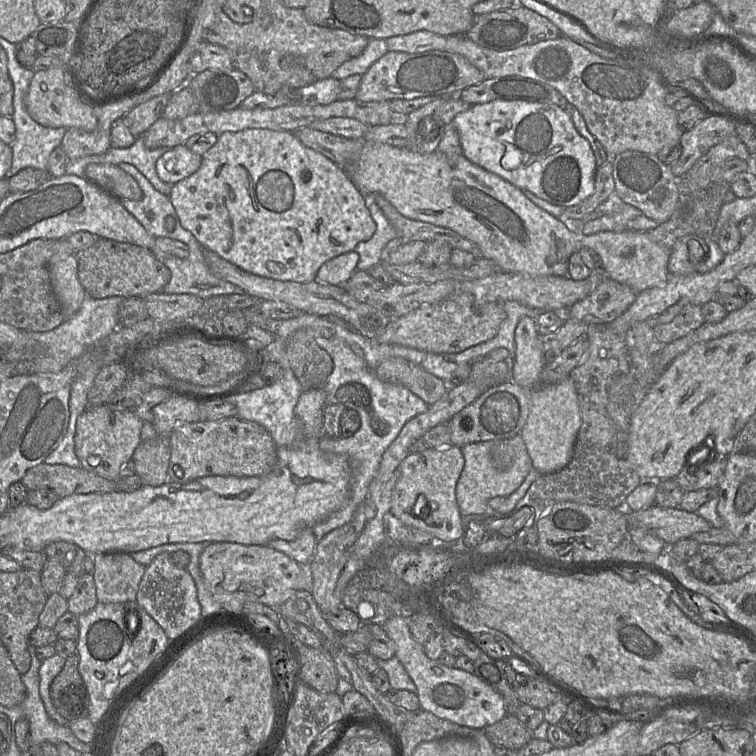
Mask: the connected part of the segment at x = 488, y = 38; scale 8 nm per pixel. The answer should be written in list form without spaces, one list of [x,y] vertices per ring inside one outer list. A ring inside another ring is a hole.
[[[522,6],[518,9],[503,9],[475,16],[466,37],[484,48],[506,51],[524,45],[553,40],[561,35],[559,28],[546,17]]]

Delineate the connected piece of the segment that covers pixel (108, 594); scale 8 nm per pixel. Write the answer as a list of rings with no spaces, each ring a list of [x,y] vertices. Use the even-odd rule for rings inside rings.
[[[124,552],[94,554],[93,561],[98,603],[136,601],[145,566]]]

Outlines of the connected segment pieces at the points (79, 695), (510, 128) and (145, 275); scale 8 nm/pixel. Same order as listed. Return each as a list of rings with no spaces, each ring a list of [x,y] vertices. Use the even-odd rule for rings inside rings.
[[[77,653],[66,658],[62,670],[50,685],[50,697],[56,710],[68,721],[89,715],[89,694],[79,672]]]
[[[497,99],[471,105],[449,125],[458,131],[462,154],[470,162],[553,205],[572,207],[595,191],[597,165],[594,153],[562,107]],[[510,148],[517,148],[522,154],[520,165],[514,169],[502,165],[502,157]]]
[[[97,238],[91,247],[78,251],[77,262],[79,281],[95,299],[144,297],[162,291],[171,278],[169,269],[147,249],[107,238]]]

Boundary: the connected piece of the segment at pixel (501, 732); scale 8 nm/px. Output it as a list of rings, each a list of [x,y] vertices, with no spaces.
[[[506,715],[499,722],[486,726],[485,734],[494,746],[519,750],[533,739],[533,731],[523,725],[516,715]]]

